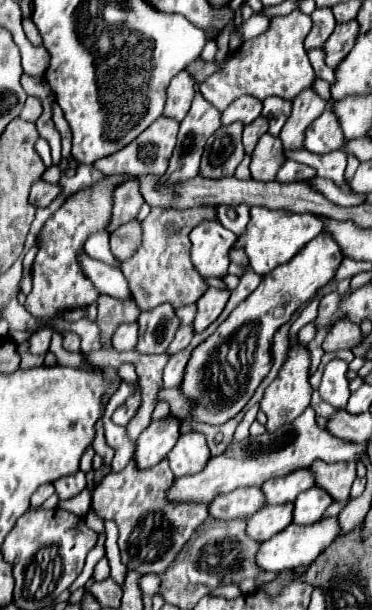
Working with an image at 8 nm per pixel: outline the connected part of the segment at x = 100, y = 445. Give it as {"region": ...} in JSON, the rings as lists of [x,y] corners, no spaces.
{"region":[[[102,418],[96,424],[96,436],[92,446],[95,452],[103,458],[103,465],[110,466],[114,450],[106,443]]]}

